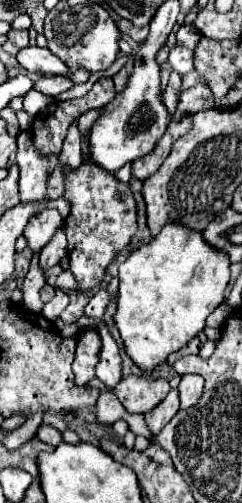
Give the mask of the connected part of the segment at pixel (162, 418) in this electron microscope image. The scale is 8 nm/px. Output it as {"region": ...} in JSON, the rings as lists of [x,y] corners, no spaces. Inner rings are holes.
{"region":[[[174,388],[148,416],[144,416],[144,420],[146,420],[146,424],[148,424],[148,430],[150,430],[152,434],[158,434],[158,432],[164,428],[164,424],[166,424],[179,409],[179,392]]]}

